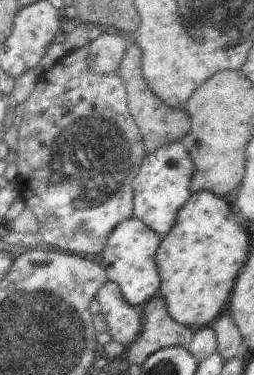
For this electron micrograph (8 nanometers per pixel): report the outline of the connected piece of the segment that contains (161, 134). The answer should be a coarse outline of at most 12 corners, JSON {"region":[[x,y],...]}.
{"region":[[133,42],[116,73],[146,152],[190,132],[186,109],[166,106],[142,74]]}

